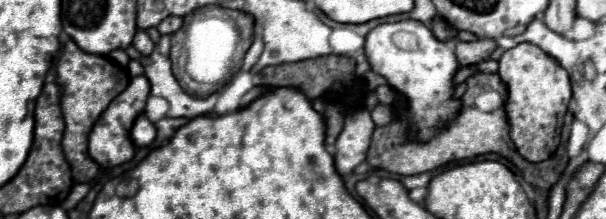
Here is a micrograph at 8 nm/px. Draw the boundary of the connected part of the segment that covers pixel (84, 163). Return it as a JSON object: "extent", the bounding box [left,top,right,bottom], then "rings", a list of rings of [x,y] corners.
{"extent":[56,40,128,182],"rings":[[[68,40],[62,48],[58,68],[56,68],[56,82],[62,86],[60,106],[66,122],[66,132],[62,138],[62,148],[66,154],[66,160],[72,168],[74,182],[90,182],[98,174],[100,166],[88,156],[88,134],[94,126],[94,122],[100,118],[100,114],[106,110],[106,106],[126,88],[128,80],[122,78],[120,68],[106,56],[96,56],[80,50],[74,40]]]}

